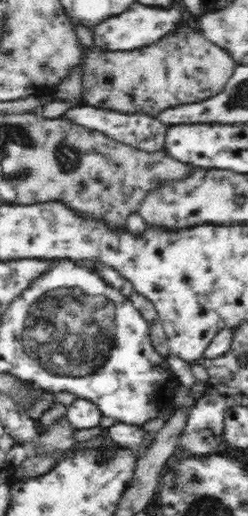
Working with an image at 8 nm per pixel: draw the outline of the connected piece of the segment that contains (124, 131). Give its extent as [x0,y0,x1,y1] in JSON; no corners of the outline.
[58,104,166,153]

